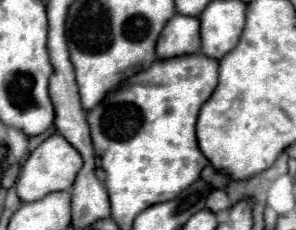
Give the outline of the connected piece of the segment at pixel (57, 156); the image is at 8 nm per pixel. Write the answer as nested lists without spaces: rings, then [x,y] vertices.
[[[52,134],[36,150],[32,150],[28,160],[24,162],[20,176],[16,180],[18,198],[22,202],[36,202],[36,200],[42,200],[50,192],[66,190],[74,184],[74,178],[80,168],[82,168],[82,160],[80,160],[80,154],[76,152],[76,148],[72,148],[72,144],[68,144],[68,140],[64,140],[64,136]]]

